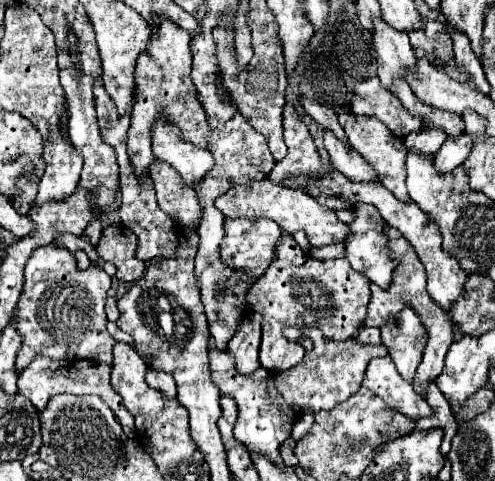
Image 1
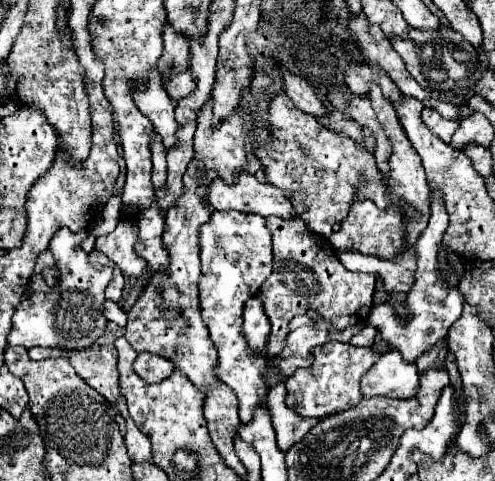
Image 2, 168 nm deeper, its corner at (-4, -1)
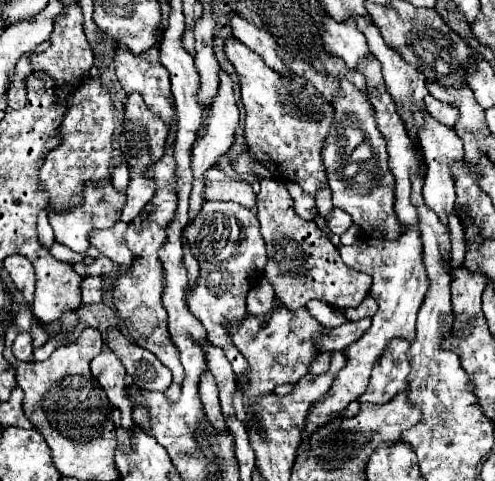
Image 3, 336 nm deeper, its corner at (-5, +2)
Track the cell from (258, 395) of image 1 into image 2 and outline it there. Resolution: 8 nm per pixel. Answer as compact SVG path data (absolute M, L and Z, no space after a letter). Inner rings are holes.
M214 210L210 222L200 226L200 260L200 310L218 350L216 376L234 390L238 398L240 420L250 422L256 404L266 400L266 388L262 382L266 358L252 354L244 342L242 308L248 298L258 294L272 270L272 234L266 228L266 220L260 214Z

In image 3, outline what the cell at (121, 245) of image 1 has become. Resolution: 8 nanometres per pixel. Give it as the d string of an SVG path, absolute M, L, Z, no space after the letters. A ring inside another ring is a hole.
M117 221L113 227L109 229L97 229L91 231L89 241L93 247L97 247L101 251L101 255L109 257L113 263L117 265L125 265L131 267L133 263L133 253L129 251L127 243L125 243L125 229L127 223L125 221Z

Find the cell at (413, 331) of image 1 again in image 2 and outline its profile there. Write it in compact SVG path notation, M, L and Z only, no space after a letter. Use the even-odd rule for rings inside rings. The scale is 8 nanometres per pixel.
M432 198L430 204L430 222L428 228L422 232L420 240L416 242L416 254L418 254L418 268L416 268L416 282L412 290L406 296L406 306L412 310L412 318L402 322L394 316L394 310L388 304L374 306L368 314L368 324L372 324L382 338L398 350L406 362L414 362L420 354L430 350L438 340L442 340L454 320L460 318L464 298L458 290L458 286L444 286L444 278L440 278L440 270L436 266L436 254L440 252L440 242L444 236L444 230L448 228L448 212L444 210L444 198Z

